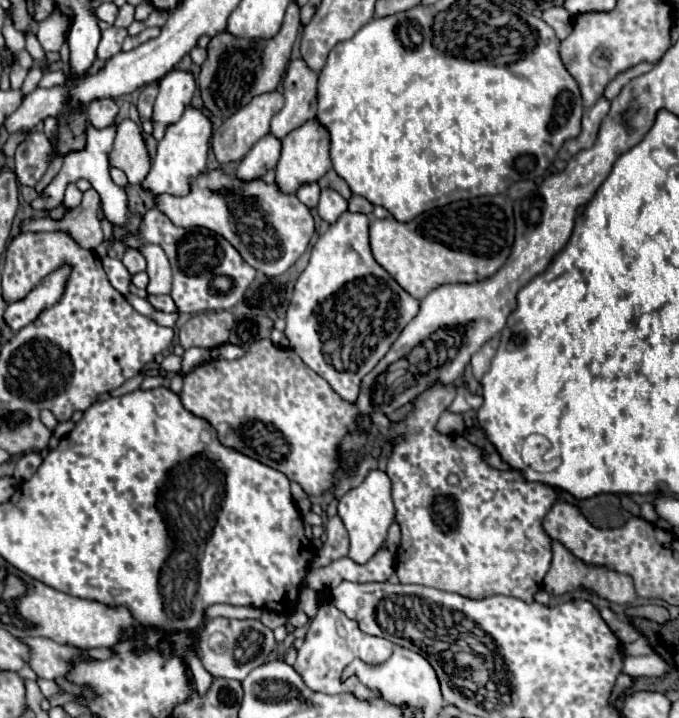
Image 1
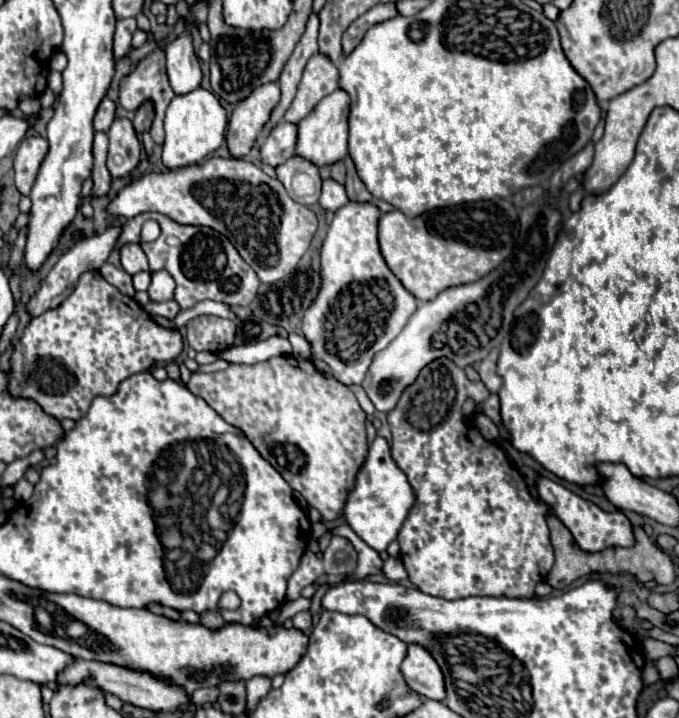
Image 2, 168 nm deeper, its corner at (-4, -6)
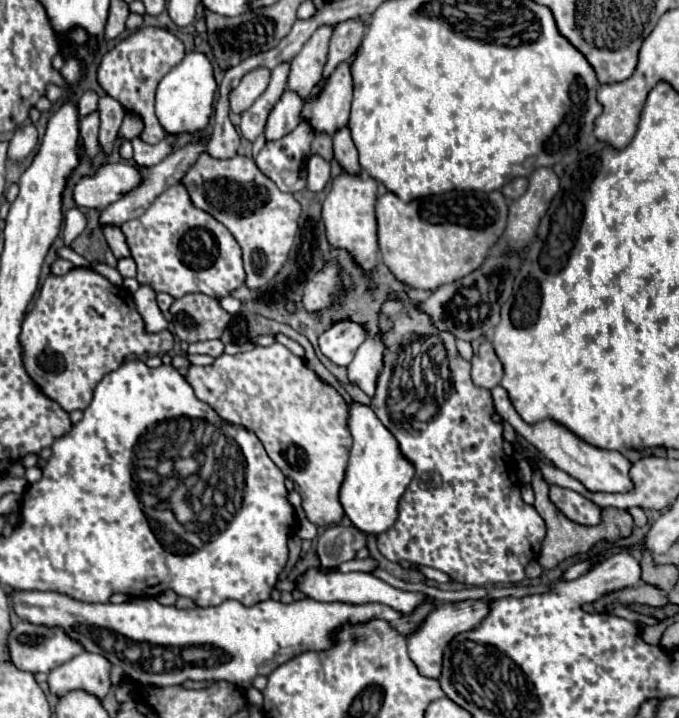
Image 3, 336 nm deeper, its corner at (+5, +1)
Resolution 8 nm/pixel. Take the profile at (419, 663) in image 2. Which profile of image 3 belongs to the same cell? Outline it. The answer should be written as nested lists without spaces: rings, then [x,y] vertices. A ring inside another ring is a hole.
[[[465,599],[465,601],[453,601],[453,603],[437,605],[429,613],[429,617],[423,621],[423,625],[419,627],[419,631],[413,633],[413,635],[409,635],[409,641],[407,641],[409,657],[419,667],[421,675],[437,679],[441,675],[441,667],[443,667],[445,645],[449,645],[449,641],[457,633],[465,633],[469,629],[475,629],[487,617],[487,613],[489,613],[489,599]]]

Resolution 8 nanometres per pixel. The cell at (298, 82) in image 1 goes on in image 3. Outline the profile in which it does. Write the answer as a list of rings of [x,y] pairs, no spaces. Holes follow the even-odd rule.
[[[321,25],[303,45],[303,49],[291,59],[289,71],[289,89],[301,97],[309,97],[311,89],[323,77],[323,65],[327,61],[327,47],[333,35],[333,25]]]

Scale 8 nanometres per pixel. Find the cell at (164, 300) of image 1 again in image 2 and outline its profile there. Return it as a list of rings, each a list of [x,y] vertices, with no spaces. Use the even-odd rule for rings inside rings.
[[[168,300],[168,302],[148,302],[144,306],[144,310],[150,314],[150,316],[164,316],[168,320],[172,320],[178,312],[180,312],[180,306],[176,300]]]

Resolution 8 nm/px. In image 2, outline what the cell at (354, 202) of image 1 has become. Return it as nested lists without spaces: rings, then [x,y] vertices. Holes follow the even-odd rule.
[[[346,156],[346,168],[348,168],[348,176],[346,176],[346,194],[352,202],[372,202],[374,198],[370,196],[370,192],[364,188],[362,180],[356,176],[356,170],[354,170],[354,164],[352,160]]]

